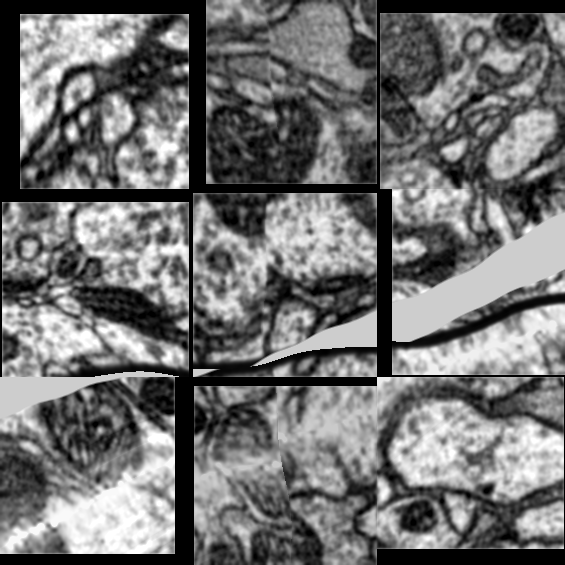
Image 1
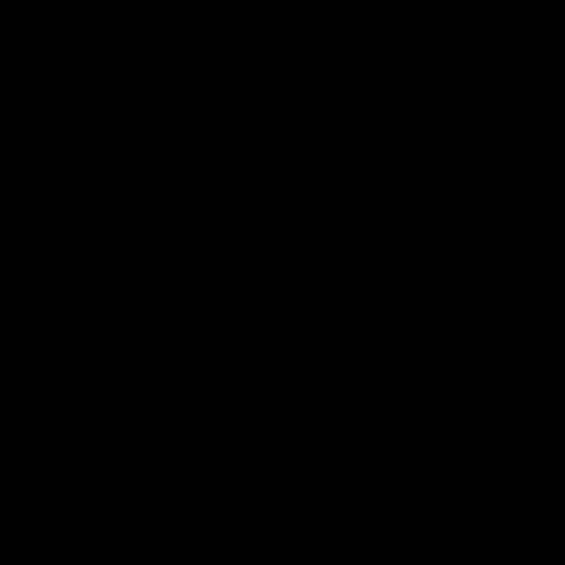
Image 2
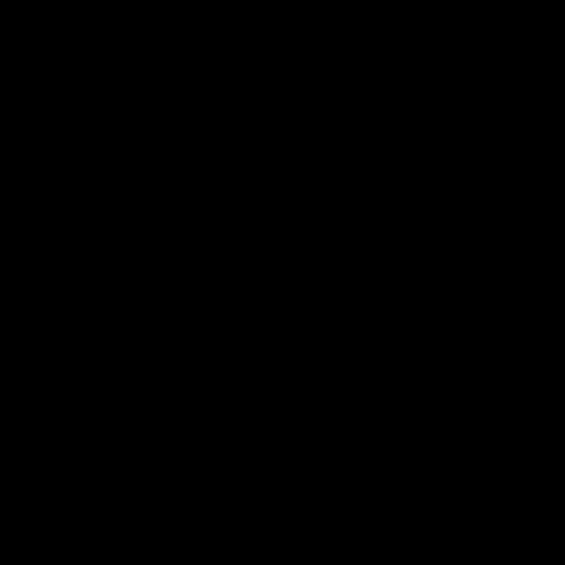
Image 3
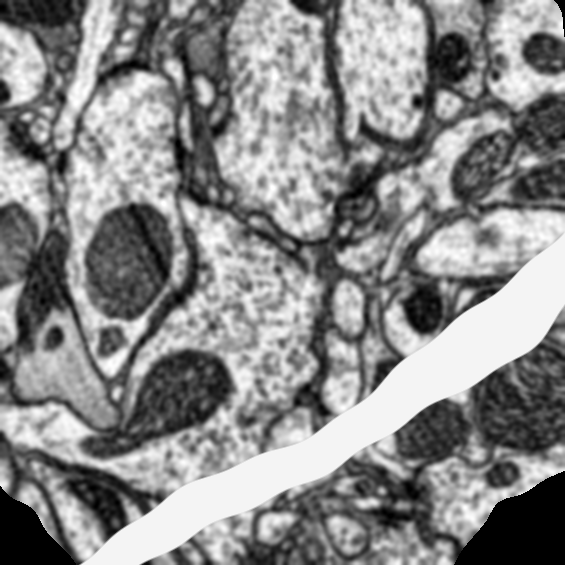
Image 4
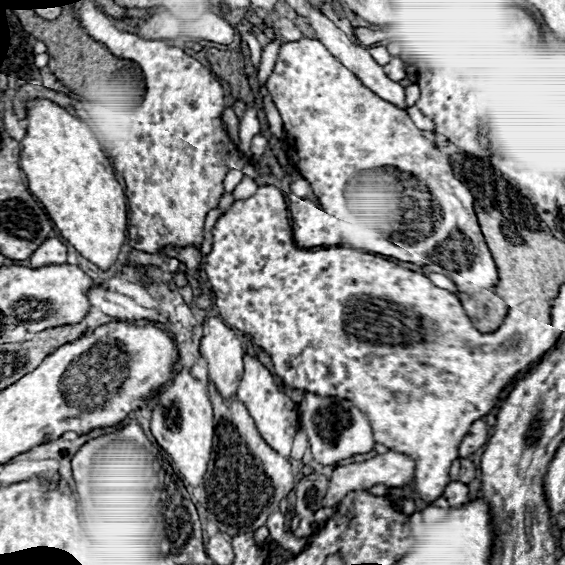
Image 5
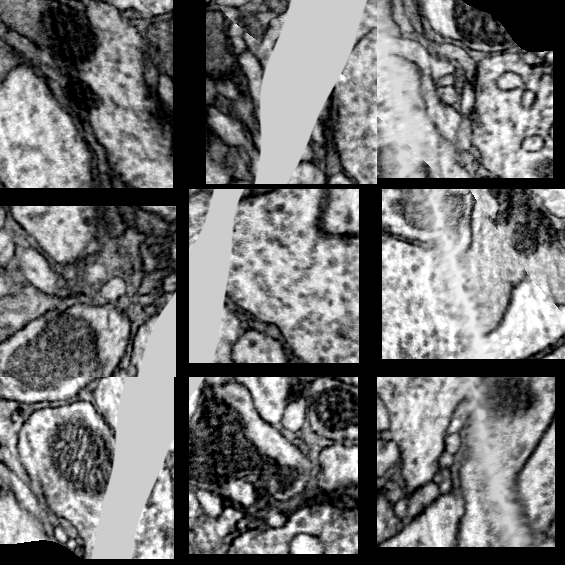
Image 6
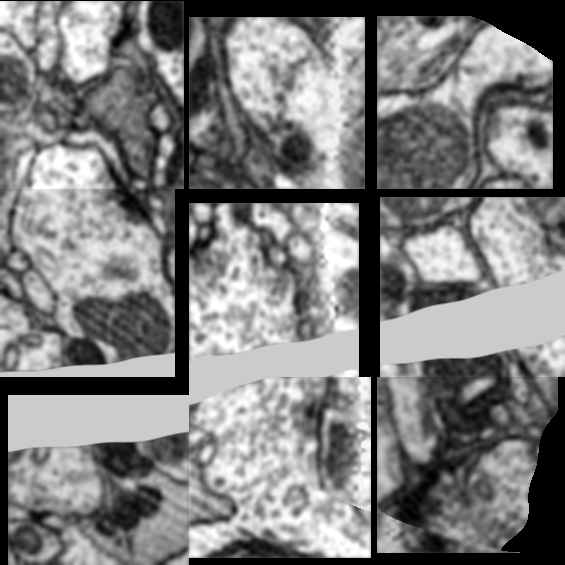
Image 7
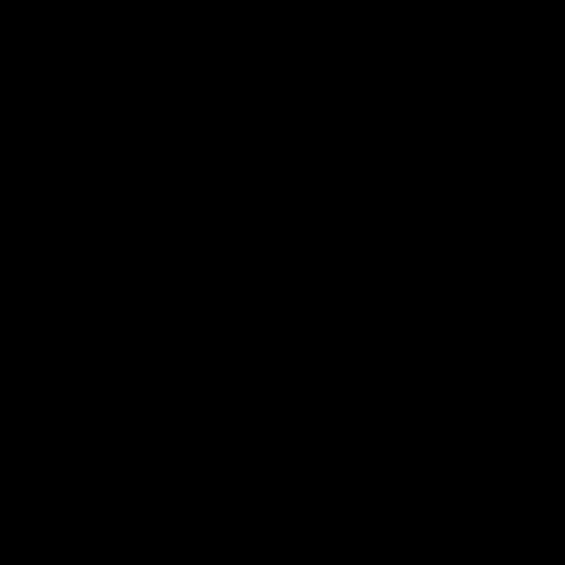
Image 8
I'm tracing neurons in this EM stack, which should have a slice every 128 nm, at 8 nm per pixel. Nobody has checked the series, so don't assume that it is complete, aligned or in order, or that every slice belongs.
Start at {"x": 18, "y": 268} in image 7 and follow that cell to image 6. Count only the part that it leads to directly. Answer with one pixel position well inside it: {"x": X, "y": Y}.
{"x": 447, "y": 94}

